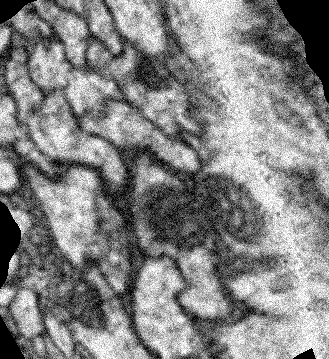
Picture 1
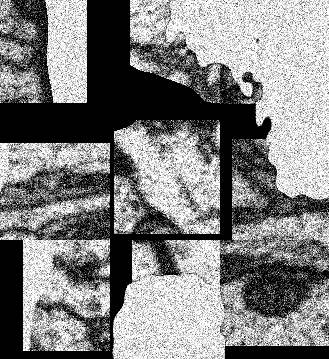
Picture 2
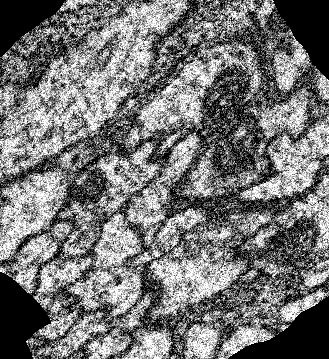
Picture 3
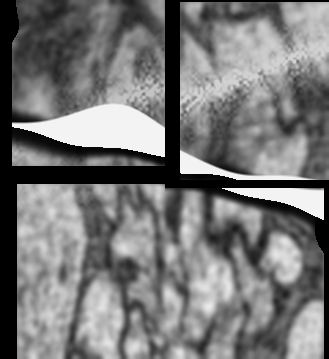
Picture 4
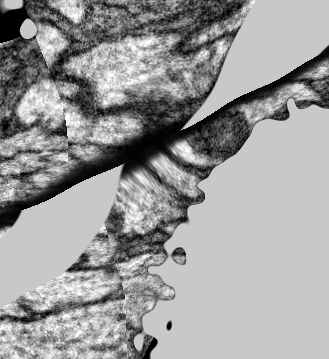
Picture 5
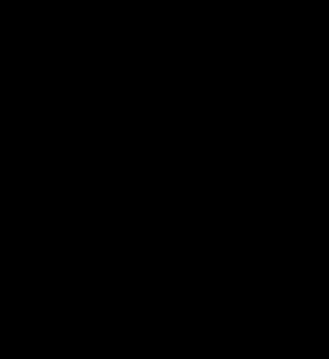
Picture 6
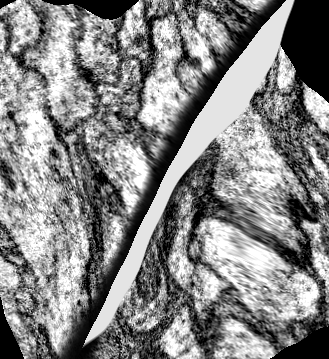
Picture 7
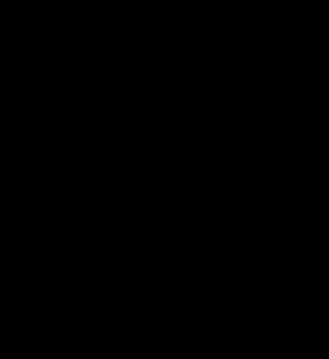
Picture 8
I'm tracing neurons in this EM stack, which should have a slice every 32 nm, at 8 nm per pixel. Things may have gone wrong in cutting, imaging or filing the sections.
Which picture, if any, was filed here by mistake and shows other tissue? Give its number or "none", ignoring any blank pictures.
2

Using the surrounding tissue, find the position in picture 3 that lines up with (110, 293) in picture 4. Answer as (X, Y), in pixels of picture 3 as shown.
(59, 194)

